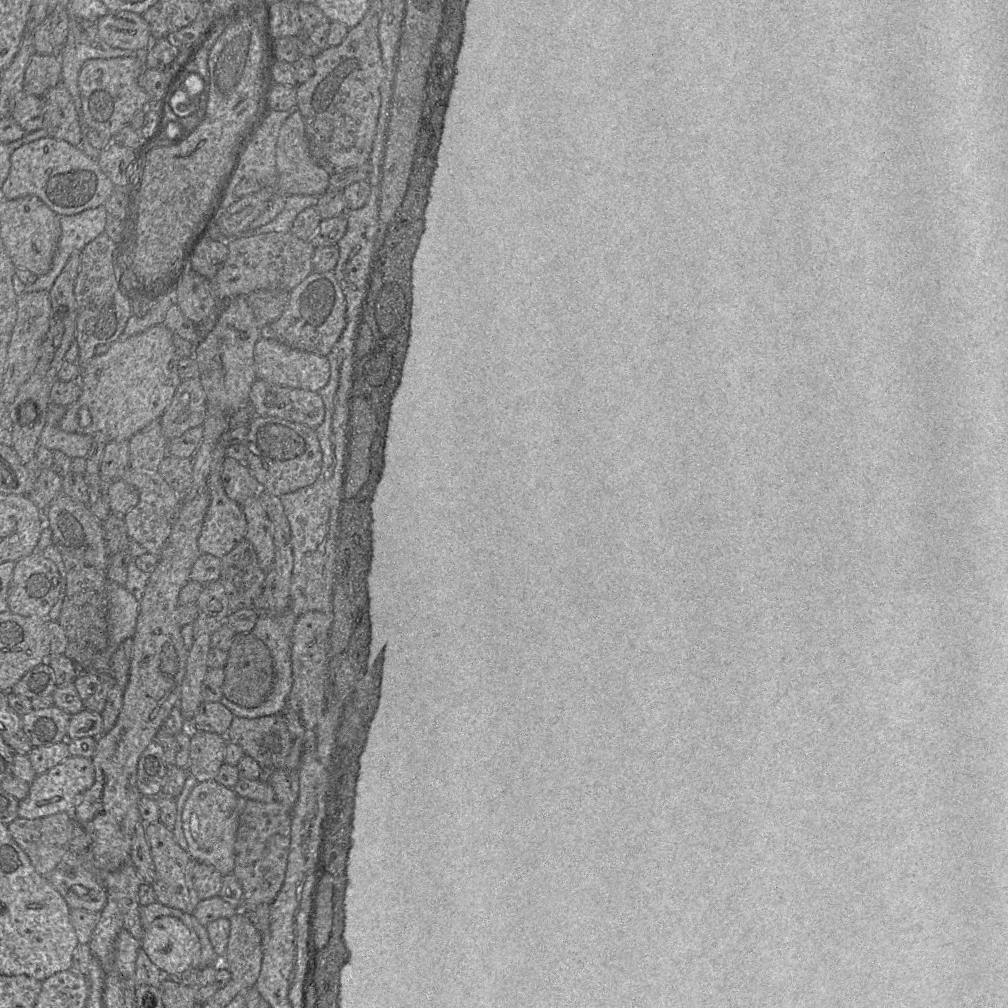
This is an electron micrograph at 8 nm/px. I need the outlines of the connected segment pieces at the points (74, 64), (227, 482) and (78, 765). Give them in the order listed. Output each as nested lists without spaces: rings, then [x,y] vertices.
[[[69,17],[69,27],[68,27],[68,34],[65,43],[59,49],[59,58],[61,62],[61,83],[66,87],[69,94],[71,95],[76,112],[79,117],[80,127],[82,130],[82,139],[79,144],[79,148],[91,159],[97,160],[100,155],[100,151],[94,148],[88,141],[86,134],[87,134],[87,127],[83,120],[82,114],[82,103],[80,92],[78,88],[78,76],[81,70],[82,65],[85,61],[94,58],[116,58],[116,57],[127,57],[127,56],[134,56],[140,55],[140,52],[136,52],[135,50],[128,50],[128,49],[120,49],[114,48],[106,44],[102,38],[98,34],[96,22],[89,21],[79,17]]]
[[[225,457],[221,473],[227,496],[241,506],[260,494],[260,484],[245,463]]]
[[[69,756],[47,772],[36,776],[30,784],[28,796],[19,801],[18,817],[32,820],[60,812],[72,815],[75,806],[93,785],[94,780],[95,769],[91,758]]]

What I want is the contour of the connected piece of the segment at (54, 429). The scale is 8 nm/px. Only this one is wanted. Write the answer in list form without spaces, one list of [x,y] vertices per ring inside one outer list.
[[[50,403],[45,425],[40,434],[40,444],[50,450],[59,450],[69,456],[85,458],[91,448],[93,436],[66,432],[59,426],[67,406]]]

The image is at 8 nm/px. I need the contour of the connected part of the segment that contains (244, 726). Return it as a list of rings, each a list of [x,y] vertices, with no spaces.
[[[309,611],[300,615],[292,634],[293,686],[280,713],[259,717],[234,716],[226,733],[227,739],[238,743],[265,771],[298,768],[302,753],[316,753],[322,759],[329,756],[328,710],[328,639],[332,612]]]

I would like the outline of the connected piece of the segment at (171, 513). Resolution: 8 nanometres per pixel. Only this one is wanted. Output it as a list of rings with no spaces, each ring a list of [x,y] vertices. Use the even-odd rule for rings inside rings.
[[[128,466],[121,479],[134,486],[139,494],[137,504],[124,515],[129,538],[138,542],[147,552],[159,556],[176,520],[182,503],[181,496],[167,484],[158,471],[143,472]]]

